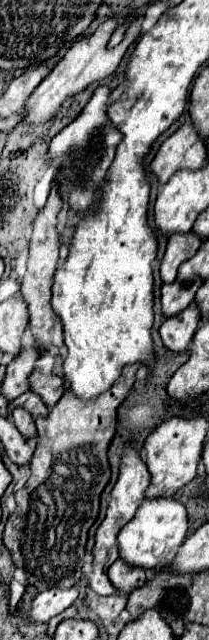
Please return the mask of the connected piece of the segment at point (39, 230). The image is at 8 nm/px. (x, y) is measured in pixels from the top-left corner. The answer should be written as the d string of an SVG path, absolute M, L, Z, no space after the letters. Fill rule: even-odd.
M51 185L49 199L43 209L39 209L35 223L33 223L33 237L29 243L29 263L27 263L27 273L21 279L21 295L29 305L29 329L33 331L35 343L41 351L45 351L47 343L63 345L63 325L57 313L51 309L51 283L53 283L53 273L57 269L59 261L59 233L57 233L57 215L63 207L63 201L59 197L57 185Z

